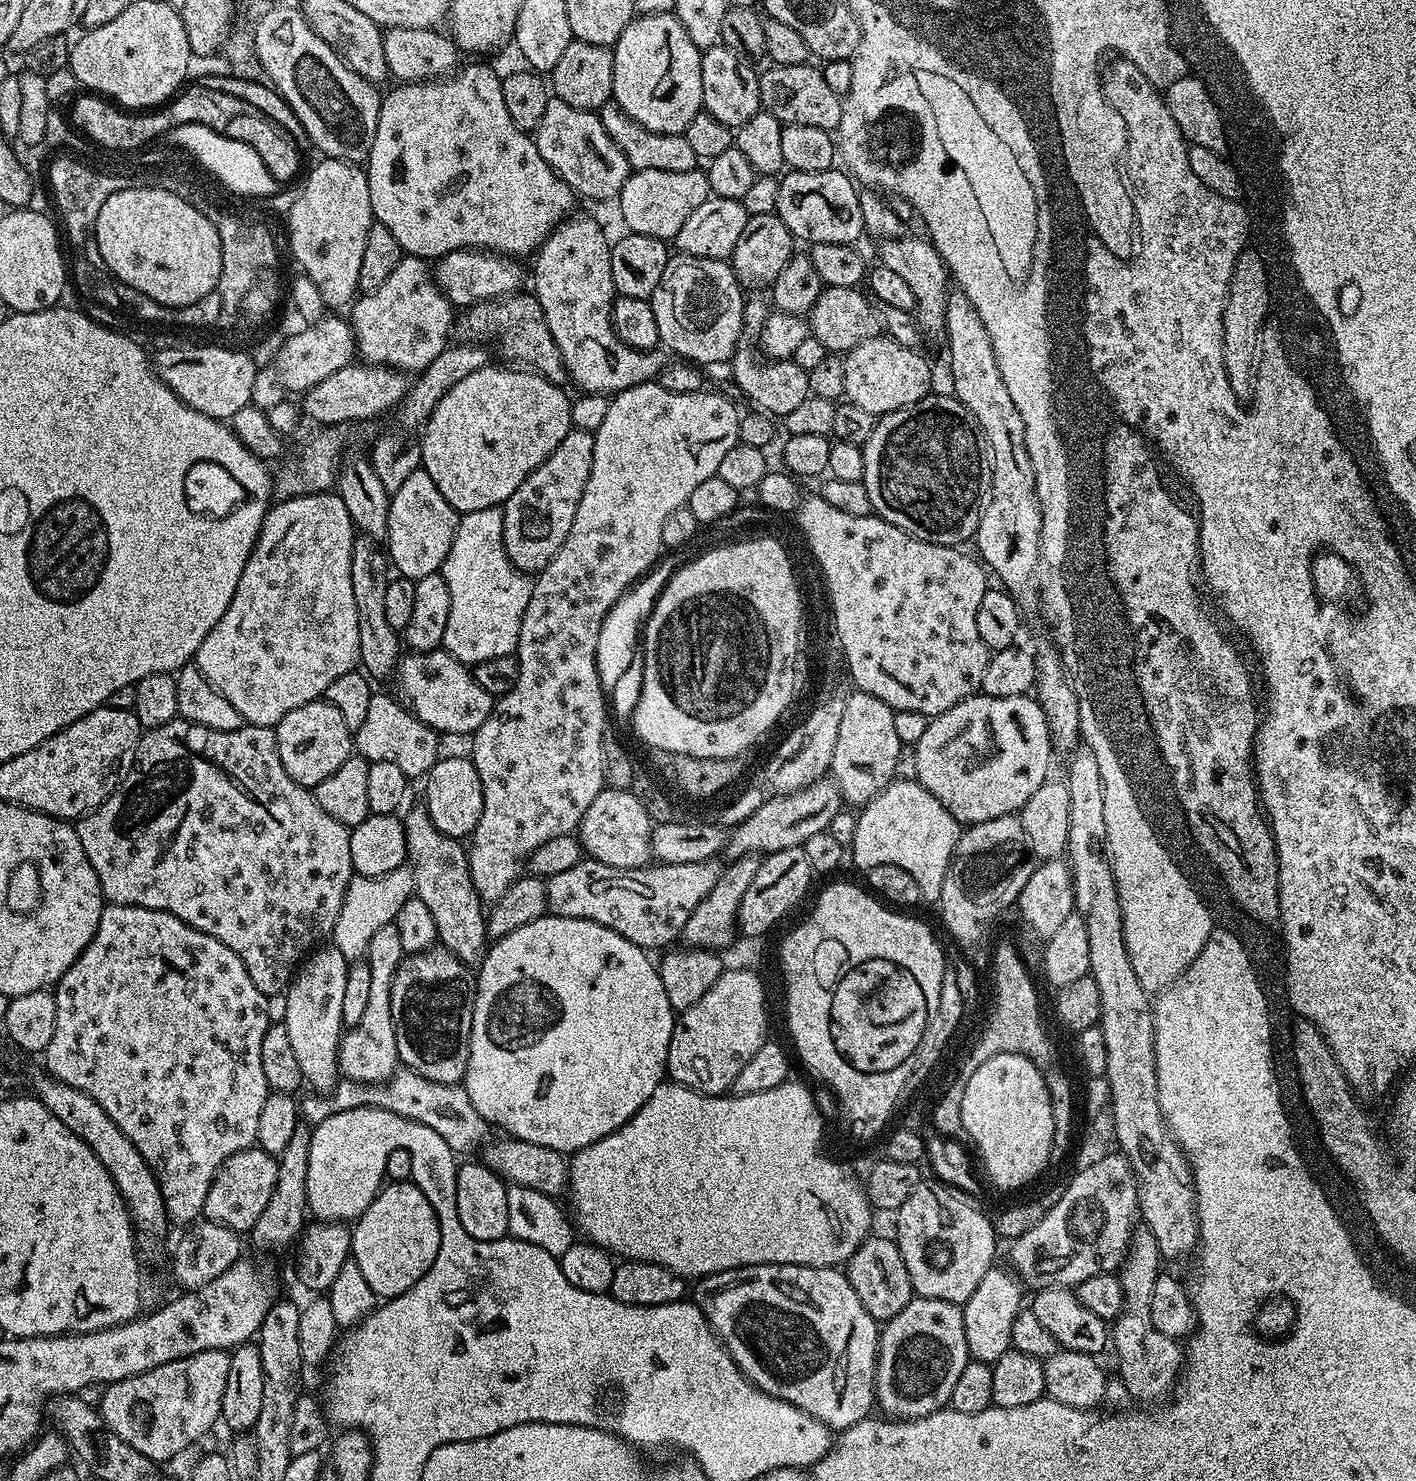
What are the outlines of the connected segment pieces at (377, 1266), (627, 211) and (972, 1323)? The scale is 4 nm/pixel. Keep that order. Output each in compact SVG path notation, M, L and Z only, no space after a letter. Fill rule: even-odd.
M411 1182L385 1183L370 1202L369 1208L355 1221L351 1234L351 1259L356 1260L358 1270L362 1270L363 1277L377 1298L400 1296L406 1290L410 1290L414 1282L418 1282L422 1274L426 1274L426 1270L430 1270L430 1266L438 1258L440 1223L436 1211L434 1206L430 1206L426 1194L422 1194L422 1190Z
M699 167L690 170L642 170L633 171L622 186L618 197L620 216L628 232L646 234L665 242L675 241L686 218L709 198L708 173Z
M994 1266L989 1272L982 1274L982 1282L978 1282L978 1290L974 1290L974 1294L970 1294L968 1301L962 1305L966 1346L971 1359L993 1365L1012 1347L1010 1326L1014 1324L1014 1318L1022 1307L1020 1288L1022 1289L1021 1281L1011 1271L1003 1272L1000 1266Z

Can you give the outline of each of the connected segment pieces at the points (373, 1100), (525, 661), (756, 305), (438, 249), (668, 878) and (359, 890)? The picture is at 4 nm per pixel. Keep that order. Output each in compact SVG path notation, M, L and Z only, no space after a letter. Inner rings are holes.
M397 1070L386 1083L377 1085L355 1084L352 1080L341 1079L334 1089L335 1096L337 1109L372 1105L393 1111L402 1118L422 1122L422 1126L430 1126L430 1130L442 1134L442 1138L446 1138L446 1146L458 1154L472 1152L476 1147L479 1149L489 1139L490 1125L484 1121L482 1114L478 1114L478 1110L474 1110L470 1094L460 1084L430 1082L430 1078L422 1078L422 1074L417 1072Z
M659 382L635 384L632 388L623 388L609 399L606 419L594 434L594 462L590 466L590 478L586 482L586 490L582 490L582 498L578 502L578 510L574 514L574 522L570 526L570 534L566 534L566 542L554 554L554 558L535 577L530 606L526 606L526 614L522 618L522 630L518 634L515 658L520 663L520 673L516 684L505 696L499 697L493 703L492 713L478 726L478 730L471 737L472 752L470 759L478 770L478 778L482 778L482 818L478 818L478 826L472 831L470 843L467 845L470 878L473 888L480 896L481 901L491 902L506 894L506 890L515 880L519 880L526 868L526 861L542 842L550 842L550 838L567 836L575 833L580 826L580 819L586 814L586 806L598 798L598 794L605 788L602 772L602 740L606 725L604 719L604 706L606 710L606 693L598 678L598 665L595 662L595 646L598 643L598 634L601 633L603 619L623 592L636 583L659 561L662 553L662 526L666 518L674 514L674 510L685 507L694 494L694 490L706 478L716 475L722 457L730 451L730 446L738 443L738 422L741 413L724 396L716 392L701 390L690 394L674 394L666 390Z
M756 294L753 298L744 301L744 331L740 334L740 341L736 343L736 353L730 361L732 376L736 379L736 384L753 400L755 407L761 412L767 412L773 417L782 418L790 414L810 394L808 391L808 373L802 370L791 359L772 360L765 358L761 349L758 347L760 332L764 329L770 313L770 304L763 295Z
M468 64L464 69L461 67L455 74L449 74L443 78L433 78L430 80L418 80L415 82L404 82L393 90L389 96L385 95L380 102L380 113L378 114L378 130L374 130L374 142L370 146L370 154L366 161L366 171L368 174L368 185L370 186L370 206L372 207L372 214L375 223L386 226L386 230L390 230L390 234L394 234L394 238L398 238L398 246L401 253L418 256L421 258L439 258L450 254L454 250L462 250L463 248L470 248L473 250L483 250L485 252L495 252L501 256L507 256L509 258L525 258L524 256L531 257L533 253L539 249L540 245L544 243L544 239L547 238L557 224L561 220L565 219L573 211L572 208L578 203L578 197L575 192L572 191L570 185L566 182L562 182L562 178L544 161L542 154L538 154L538 146L535 139L529 133L523 132L518 126L514 126L514 118L510 118L510 110L506 110L506 98L502 98L502 79L499 75L496 76L496 72L488 64Z
M581 858L570 870L547 877L548 912L553 916L593 920L640 948L664 950L681 939L690 914L714 890L722 871L720 862L713 858L689 864L656 862L643 868L615 868Z
M411 867L390 870L390 874L381 876L353 875L350 886L346 886L346 898L342 902L342 910L338 910L338 922L334 922L331 943L349 961L365 957L370 946L370 938L381 926L393 923L402 910L402 902L406 902L415 893L415 878Z

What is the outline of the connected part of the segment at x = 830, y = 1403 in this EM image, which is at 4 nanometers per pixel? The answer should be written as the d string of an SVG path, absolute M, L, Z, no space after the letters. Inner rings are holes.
M759 1264L735 1268L725 1272L712 1272L695 1281L694 1303L702 1310L712 1333L724 1344L724 1349L734 1358L738 1370L754 1386L782 1402L798 1406L814 1419L821 1420L829 1430L843 1430L869 1419L868 1407L873 1407L872 1388L856 1392L834 1392L832 1370L838 1354L844 1348L846 1338L858 1338L848 1334L848 1326L860 1316L862 1302L854 1294L847 1275L839 1267L811 1268L797 1264Z

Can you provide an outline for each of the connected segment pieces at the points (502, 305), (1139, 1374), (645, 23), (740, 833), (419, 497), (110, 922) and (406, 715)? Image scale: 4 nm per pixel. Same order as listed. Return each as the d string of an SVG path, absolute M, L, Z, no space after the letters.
M513 294L501 296L499 300L483 300L467 309L464 317L457 319L455 331L461 332L468 342L487 342L497 344L500 352L508 360L517 360L517 365L534 370L536 375L546 377L552 384L561 386L569 383L568 371L562 362L562 354L550 334L550 326L546 326L546 318L542 314L542 306L535 295Z
M1133 1231L1132 1243L1128 1245L1128 1253L1124 1255L1124 1262L1118 1269L1124 1308L1111 1325L1110 1348L1111 1351L1116 1351L1125 1390L1132 1397L1144 1402L1156 1400L1164 1395L1167 1397L1177 1387L1178 1377L1186 1360L1178 1341L1162 1334L1162 1330L1157 1330L1150 1318L1150 1298L1154 1294L1156 1277L1162 1272L1160 1264L1162 1257L1159 1246L1151 1232Z
M672 12L666 14L637 15L622 30L612 48L614 58L614 86L612 100L626 115L634 118L646 130L654 130L658 134L684 133L686 126L690 126L690 118L694 118L704 107L702 102L702 50L690 42L690 34L682 26L682 22Z
M831 778L813 780L805 788L799 788L797 792L769 795L764 804L758 806L758 810L754 810L754 814L750 814L750 818L735 825L726 845L726 852L730 854L729 857L739 858L749 854L777 852L783 848L799 848L806 842L806 838L811 838L819 832L827 832L834 814L838 814L840 811L842 811L842 797L836 781Z
M423 467L414 470L414 474L402 482L402 487L391 493L388 505L390 514L386 551L391 567L399 575L414 581L440 572L446 562L446 554L450 554L460 516L450 506L450 502L442 498L442 490L434 486L434 478L430 478Z
M108 904L104 907L102 918L98 918L98 930L94 930L94 938L90 938L86 950L82 950L74 966L70 966L70 970L62 974L60 983L55 985L54 995L54 1038L50 1038L42 1053L45 1064L43 1067L48 1075L66 1082L66 1086L74 1086L74 1090L82 1090L82 1094L90 1094L90 1098L94 1098L94 1102L98 1102L98 1106L102 1106L102 1110L110 1114L118 1130L122 1130L122 1134L126 1134L126 1138L134 1142L138 1154L146 1158L159 1179L169 1221L176 1223L177 1220L183 1226L199 1221L206 1194L226 1158L256 1144L258 1118L270 1091L266 1074L262 1074L262 1034L266 1034L269 1025L266 1014L268 997L262 994L262 990L258 990L258 986L254 986L242 958L238 958L238 954L234 954L230 946L218 942L218 938L192 928L169 912L121 904Z
M380 690L373 691L366 719L354 734L355 755L367 760L369 764L390 762L399 766L402 774L409 778L427 777L429 770L441 759L441 737L433 728L422 723L395 695L393 696L387 696Z

